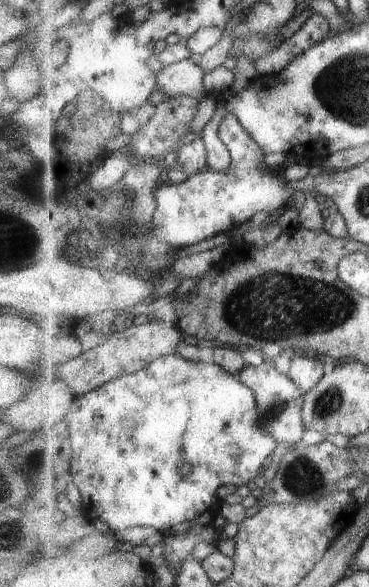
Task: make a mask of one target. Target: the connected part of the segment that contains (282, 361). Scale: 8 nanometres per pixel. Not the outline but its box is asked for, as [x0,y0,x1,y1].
[273,353,331,394]

